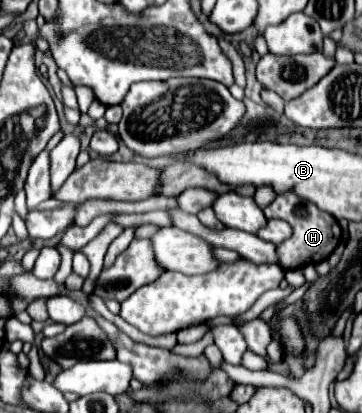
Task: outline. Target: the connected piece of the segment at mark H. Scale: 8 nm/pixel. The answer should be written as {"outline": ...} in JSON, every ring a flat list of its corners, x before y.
{"outline":[[296,194,276,196,274,202,264,208,264,214,266,214,266,218,286,220,292,226,292,236,276,246,278,264,284,270,294,270,294,268,300,268,310,262,318,264,318,262,326,260,334,252,334,248,338,246,340,236,342,236,342,228,336,222,336,218,332,218,332,214,320,210,318,206,312,206,312,202,304,202,304,200,296,198]]}

